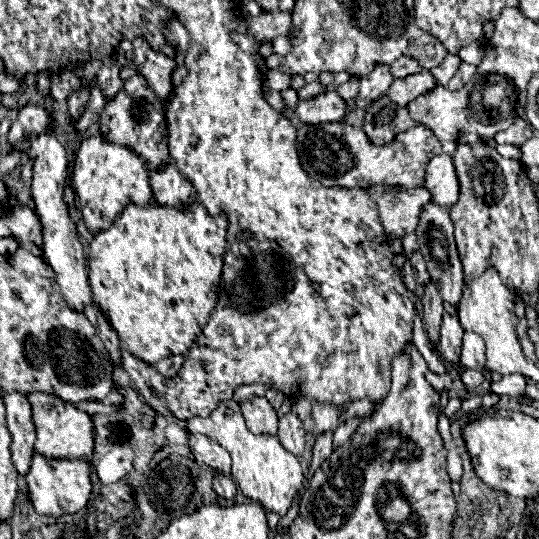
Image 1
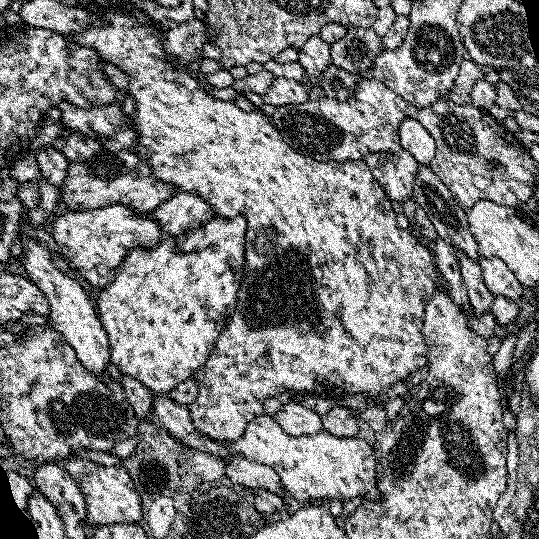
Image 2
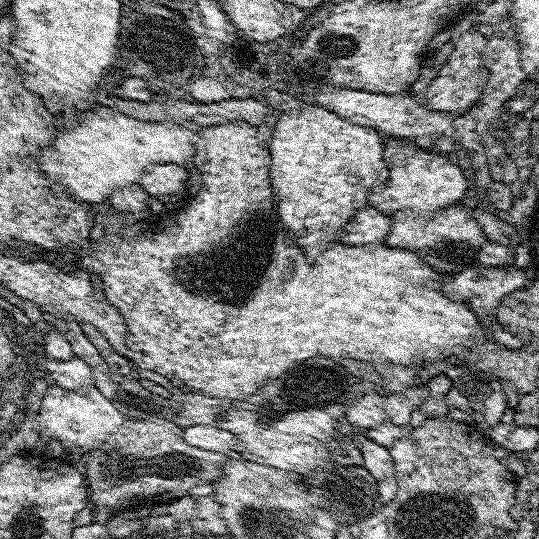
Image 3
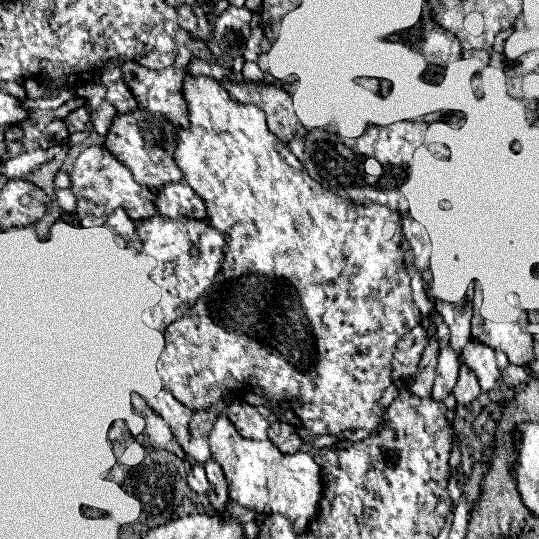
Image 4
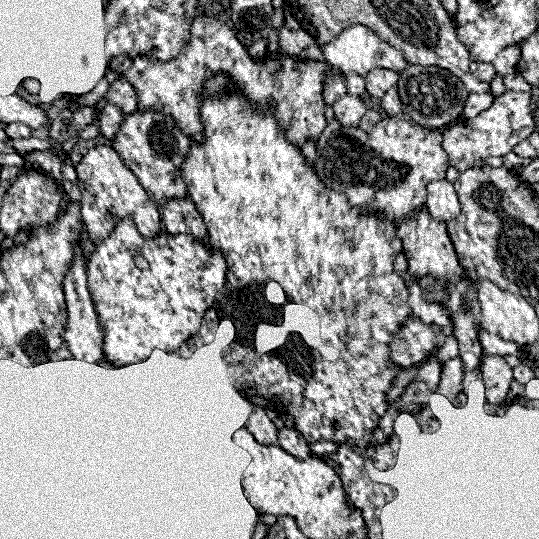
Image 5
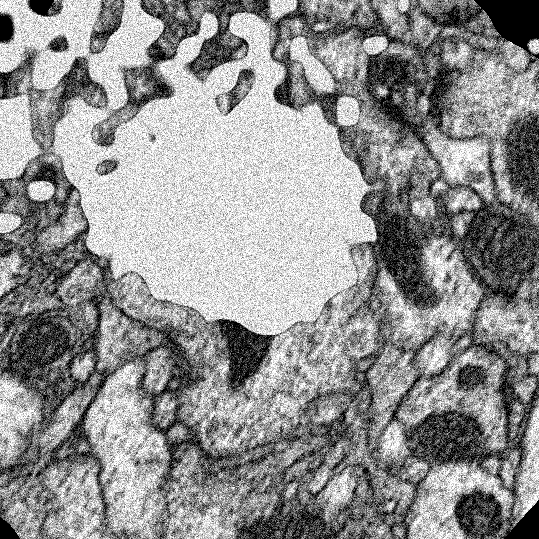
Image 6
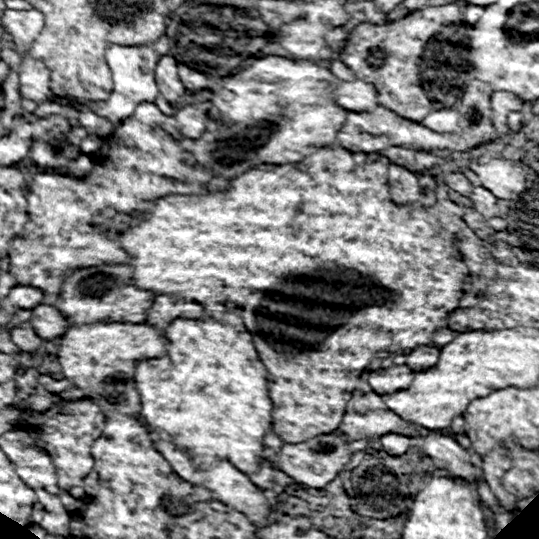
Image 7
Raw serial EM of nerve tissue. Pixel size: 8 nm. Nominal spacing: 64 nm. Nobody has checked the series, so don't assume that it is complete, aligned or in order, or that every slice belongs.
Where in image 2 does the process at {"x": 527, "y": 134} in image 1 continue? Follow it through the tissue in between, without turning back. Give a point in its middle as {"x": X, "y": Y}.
{"x": 471, "y": 74}

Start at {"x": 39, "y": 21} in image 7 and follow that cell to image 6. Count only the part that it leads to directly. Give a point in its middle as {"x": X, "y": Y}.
{"x": 515, "y": 52}

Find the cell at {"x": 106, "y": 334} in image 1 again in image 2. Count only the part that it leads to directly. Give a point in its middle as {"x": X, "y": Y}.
{"x": 140, "y": 398}

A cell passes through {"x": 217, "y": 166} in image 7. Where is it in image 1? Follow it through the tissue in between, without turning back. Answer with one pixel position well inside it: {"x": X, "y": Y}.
{"x": 337, "y": 156}

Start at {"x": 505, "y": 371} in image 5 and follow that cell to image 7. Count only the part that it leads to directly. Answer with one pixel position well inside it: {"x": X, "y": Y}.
{"x": 505, "y": 179}

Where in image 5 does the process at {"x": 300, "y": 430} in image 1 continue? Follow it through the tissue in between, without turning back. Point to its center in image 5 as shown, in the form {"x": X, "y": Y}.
{"x": 290, "y": 440}

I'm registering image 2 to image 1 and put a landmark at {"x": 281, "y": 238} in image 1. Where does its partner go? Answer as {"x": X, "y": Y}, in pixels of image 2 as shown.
{"x": 297, "y": 227}

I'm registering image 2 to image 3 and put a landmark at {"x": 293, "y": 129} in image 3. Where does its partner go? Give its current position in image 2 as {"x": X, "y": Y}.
{"x": 154, "y": 377}

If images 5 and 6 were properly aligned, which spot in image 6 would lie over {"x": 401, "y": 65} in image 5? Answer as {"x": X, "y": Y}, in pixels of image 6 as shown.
{"x": 491, "y": 199}

